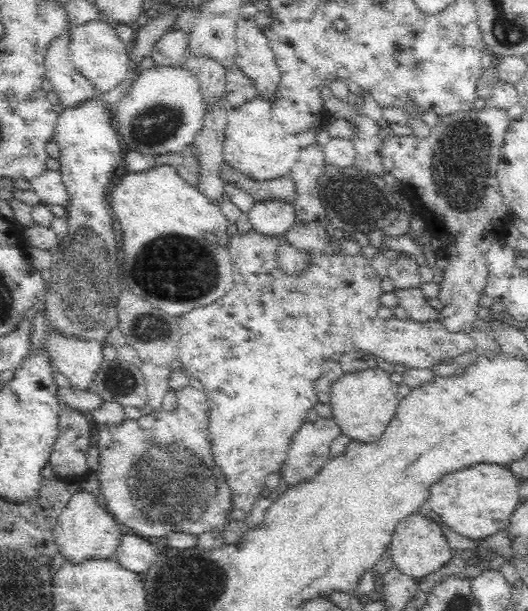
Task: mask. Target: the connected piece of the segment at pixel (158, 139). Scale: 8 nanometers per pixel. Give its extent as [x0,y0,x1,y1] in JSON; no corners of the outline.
[115,65,207,156]

